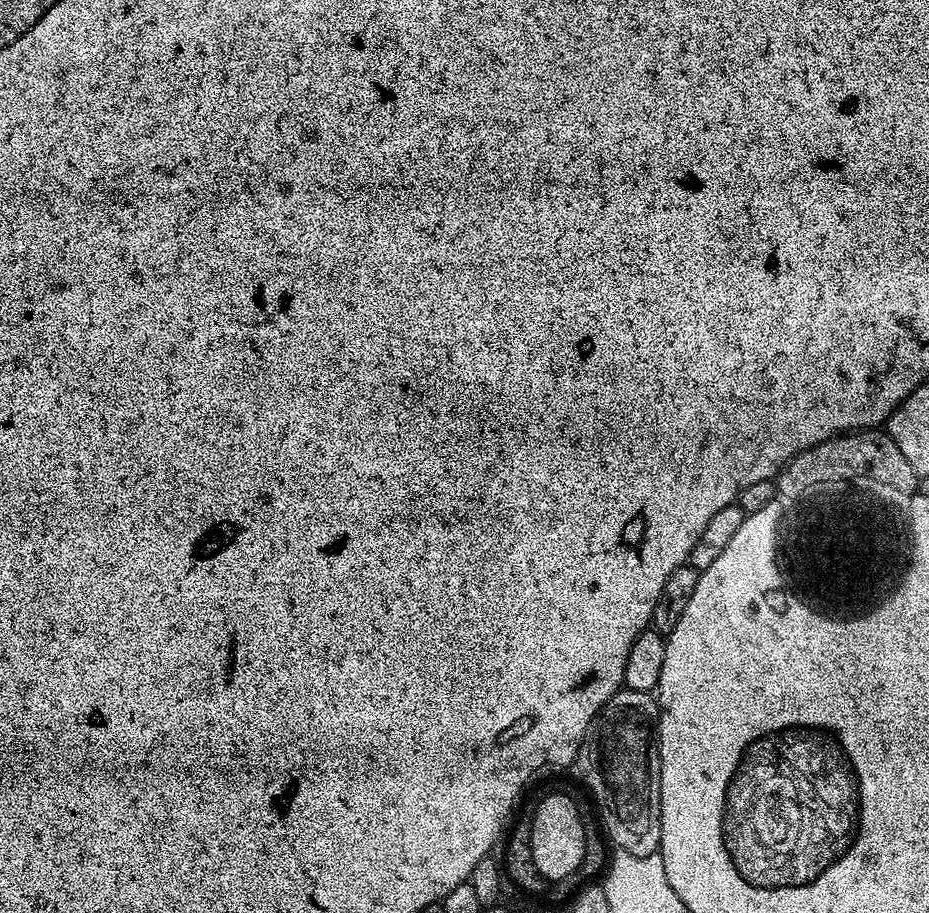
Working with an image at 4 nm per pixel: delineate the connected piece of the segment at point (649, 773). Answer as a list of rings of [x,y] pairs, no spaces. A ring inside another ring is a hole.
[[[621,690],[604,704],[580,747],[578,769],[586,787],[592,791],[600,807],[600,820],[608,831],[615,847],[626,854],[654,856],[660,850],[660,745],[658,725],[660,706],[657,697],[650,692]]]

